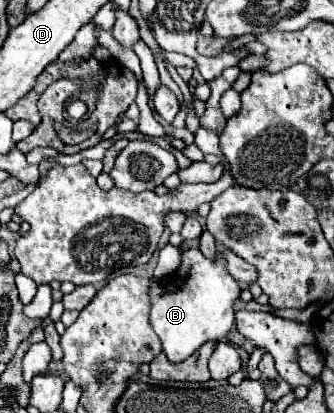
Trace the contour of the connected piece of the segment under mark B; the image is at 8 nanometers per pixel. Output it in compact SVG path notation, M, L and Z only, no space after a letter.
M188 249L182 253L182 265L190 265L182 287L164 289L156 279L150 279L150 325L172 363L186 361L206 341L226 339L234 325L234 303L240 297L240 285L226 269L226 259L220 251L210 259L200 249Z

